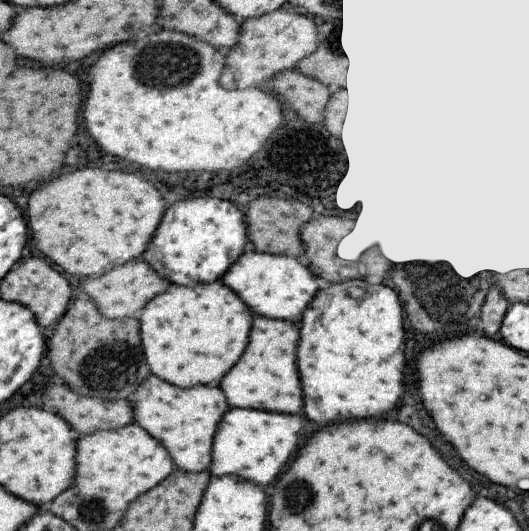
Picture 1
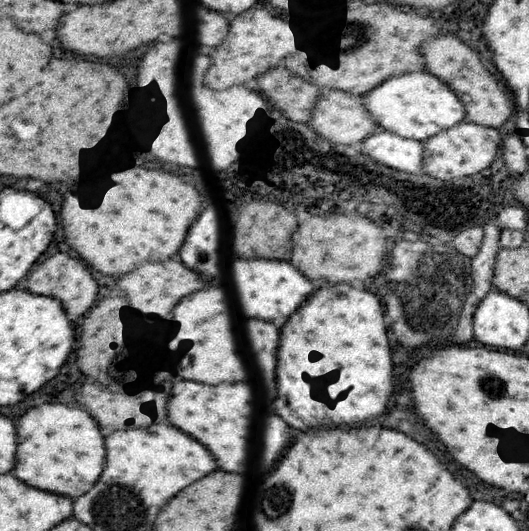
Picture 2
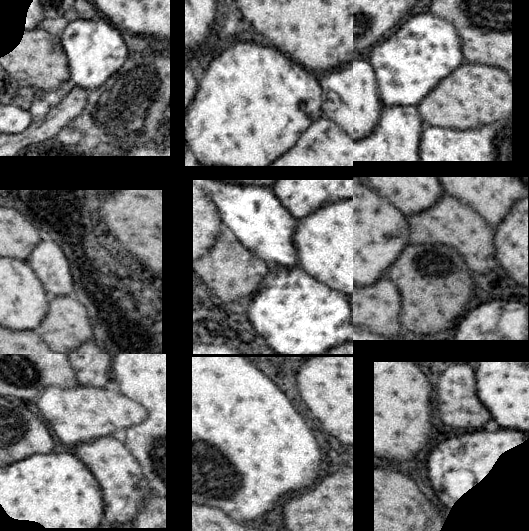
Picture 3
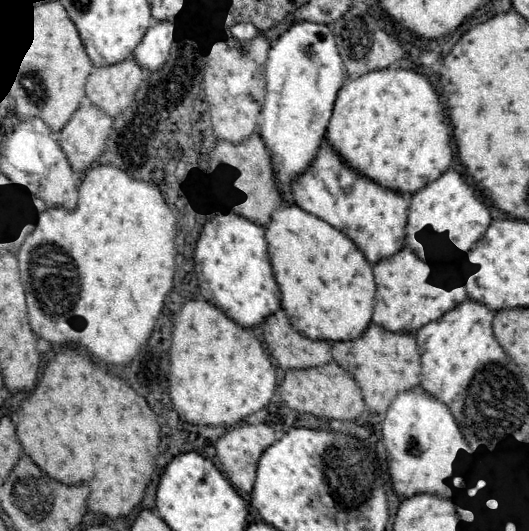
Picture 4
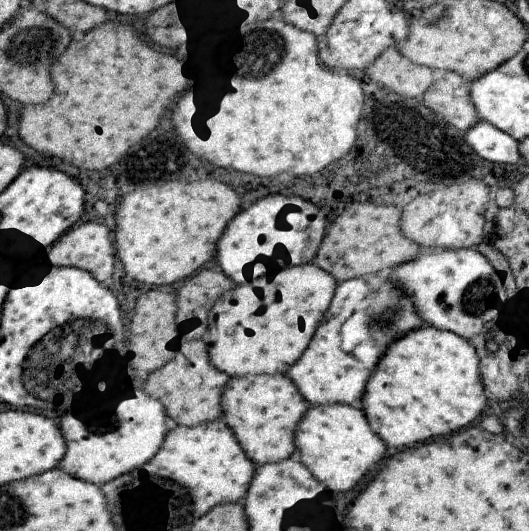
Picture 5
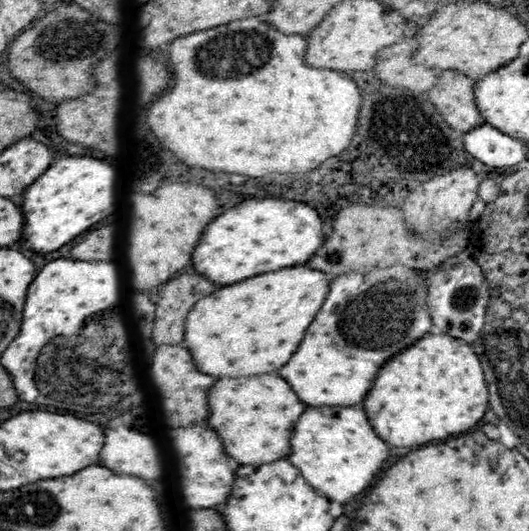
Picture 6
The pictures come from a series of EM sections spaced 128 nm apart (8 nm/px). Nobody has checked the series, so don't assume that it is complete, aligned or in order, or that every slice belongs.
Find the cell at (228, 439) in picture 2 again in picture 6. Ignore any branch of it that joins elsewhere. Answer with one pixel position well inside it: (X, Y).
(252, 413)

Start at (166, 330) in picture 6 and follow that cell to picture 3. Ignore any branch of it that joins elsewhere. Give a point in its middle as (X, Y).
(377, 307)

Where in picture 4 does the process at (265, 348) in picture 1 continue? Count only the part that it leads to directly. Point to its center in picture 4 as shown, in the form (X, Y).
(375, 220)

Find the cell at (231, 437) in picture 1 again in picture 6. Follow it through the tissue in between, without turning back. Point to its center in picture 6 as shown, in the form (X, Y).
(333, 447)

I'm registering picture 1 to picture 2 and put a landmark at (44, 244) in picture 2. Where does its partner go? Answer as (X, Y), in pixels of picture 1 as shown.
(22, 246)

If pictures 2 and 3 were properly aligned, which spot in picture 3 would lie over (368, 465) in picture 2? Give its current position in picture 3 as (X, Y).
(294, 18)

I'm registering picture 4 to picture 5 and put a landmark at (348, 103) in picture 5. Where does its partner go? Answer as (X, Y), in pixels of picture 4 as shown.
(108, 172)

